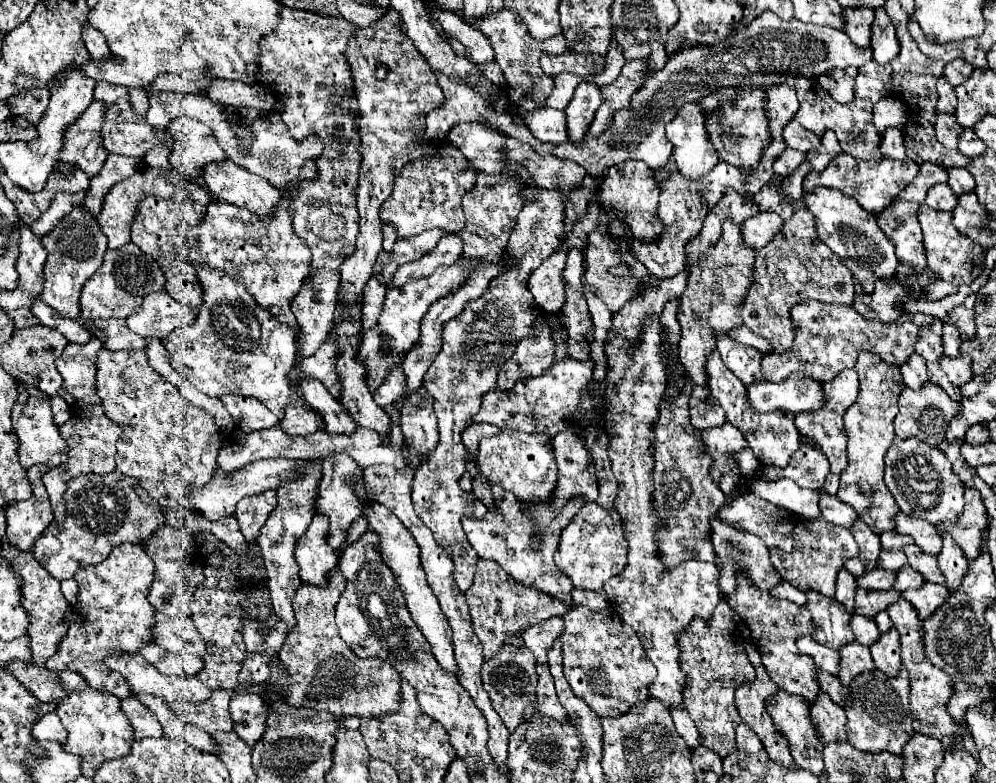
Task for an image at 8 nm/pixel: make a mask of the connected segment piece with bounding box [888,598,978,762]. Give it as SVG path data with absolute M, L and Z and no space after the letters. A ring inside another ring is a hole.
M900 598L900 602L892 604L888 608L888 614L896 626L896 630L900 632L900 644L902 644L902 664L904 668L910 672L910 686L912 686L912 692L910 692L910 714L912 714L912 726L916 732L922 732L922 734L932 734L936 738L940 738L940 742L944 744L946 750L952 748L954 744L954 736L962 738L964 742L964 750L968 754L972 754L978 762L978 750L976 750L976 744L974 744L974 738L968 730L968 726L960 726L958 722L954 722L954 718L948 714L948 700L950 696L954 694L954 688L952 688L952 678L936 668L928 658L926 658L926 652L924 652L924 640L922 640L922 622L916 618L916 610L910 606L910 602L906 602L904 598Z

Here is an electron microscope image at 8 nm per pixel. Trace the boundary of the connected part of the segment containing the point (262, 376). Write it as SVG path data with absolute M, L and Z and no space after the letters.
M198 268L196 274L204 290L196 320L162 338L172 368L208 396L236 392L254 396L278 416L284 414L284 406L302 404L302 398L288 386L288 372L296 364L296 332L264 310L224 270Z

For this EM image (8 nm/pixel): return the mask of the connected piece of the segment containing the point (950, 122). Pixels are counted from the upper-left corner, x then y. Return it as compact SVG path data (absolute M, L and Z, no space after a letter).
M938 114L936 120L936 138L946 148L958 148L958 138L962 136L964 128L956 122L952 114Z

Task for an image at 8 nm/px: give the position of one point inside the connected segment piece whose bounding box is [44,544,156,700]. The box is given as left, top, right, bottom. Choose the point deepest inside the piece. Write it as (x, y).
(113, 611)

